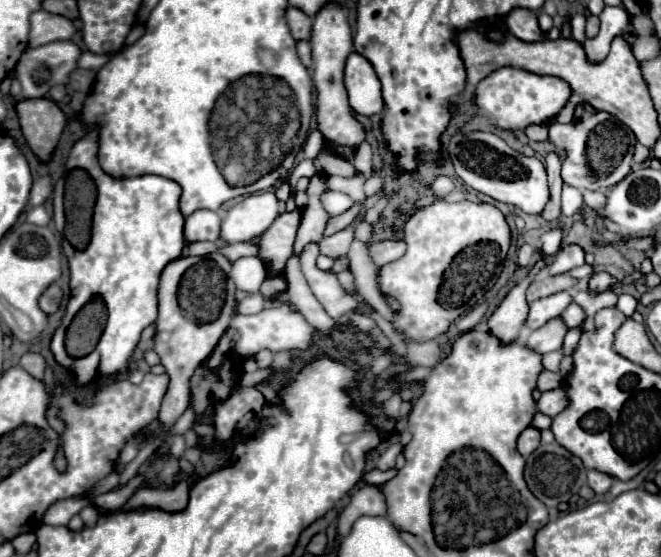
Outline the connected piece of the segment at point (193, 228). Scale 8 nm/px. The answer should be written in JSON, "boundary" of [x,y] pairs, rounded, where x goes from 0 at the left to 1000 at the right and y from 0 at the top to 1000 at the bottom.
{"boundary":[[[304,375],[283,390],[280,397],[280,429],[292,433],[328,433],[334,415],[334,393],[325,379]]]}

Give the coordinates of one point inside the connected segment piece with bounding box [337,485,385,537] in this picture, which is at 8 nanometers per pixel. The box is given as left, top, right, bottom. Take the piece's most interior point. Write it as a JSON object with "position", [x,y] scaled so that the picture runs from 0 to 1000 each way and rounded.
{"position":[555,898]}

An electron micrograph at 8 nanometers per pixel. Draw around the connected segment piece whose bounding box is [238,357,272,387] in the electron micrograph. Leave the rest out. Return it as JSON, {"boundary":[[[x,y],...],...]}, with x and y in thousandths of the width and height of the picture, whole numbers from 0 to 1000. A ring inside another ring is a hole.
{"boundary":[[[375,641],[360,689],[369,695],[383,695],[389,689],[402,688],[410,670],[408,661],[392,661],[384,641]]]}

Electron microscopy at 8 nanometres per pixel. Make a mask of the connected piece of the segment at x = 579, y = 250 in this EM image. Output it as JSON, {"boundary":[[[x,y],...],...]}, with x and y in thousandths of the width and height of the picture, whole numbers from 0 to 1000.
{"boundary":[[[855,440],[840,458],[837,472],[831,476],[831,487],[837,494],[846,494],[846,490],[855,490],[855,487],[861,487],[867,479],[882,476],[882,472],[885,472],[885,451],[882,451],[882,443],[876,443],[876,440]]]}

